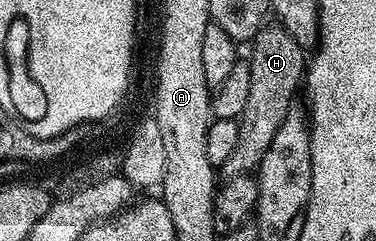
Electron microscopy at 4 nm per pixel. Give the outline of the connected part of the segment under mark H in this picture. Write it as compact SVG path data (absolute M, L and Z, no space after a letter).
M279 25L261 27L255 39L251 40L251 47L252 59L247 60L250 73L250 97L246 100L246 109L239 120L238 142L234 144L234 153L230 153L226 161L220 165L220 173L225 180L249 175L259 168L262 157L266 157L266 149L270 149L270 145L274 141L274 133L278 133L282 121L286 121L286 117L290 113L292 94L295 93L296 87L298 91L306 74L305 48L300 47L298 41L294 41L294 37L290 37L290 33L284 31L283 27Z

